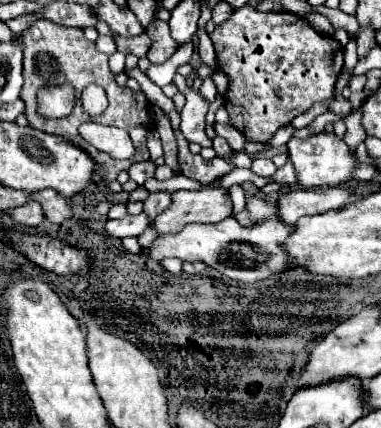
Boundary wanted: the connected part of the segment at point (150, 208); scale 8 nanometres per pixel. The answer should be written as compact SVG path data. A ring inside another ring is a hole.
M150 193L148 195L148 199L144 201L144 213L150 221L150 227L154 225L156 215L160 215L168 205L170 205L170 195L168 193Z

